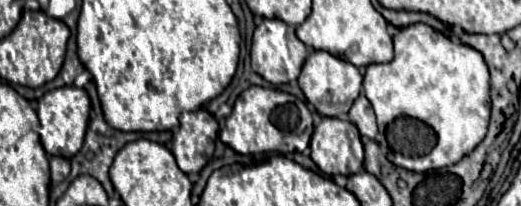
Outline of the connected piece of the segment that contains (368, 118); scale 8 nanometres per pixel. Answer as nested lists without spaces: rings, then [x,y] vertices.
[[[360,94],[352,108],[350,108],[350,122],[354,122],[360,130],[362,136],[368,136],[368,138],[374,138],[378,134],[378,128],[376,128],[376,118],[374,118],[374,110],[368,102],[368,98],[364,94]]]

